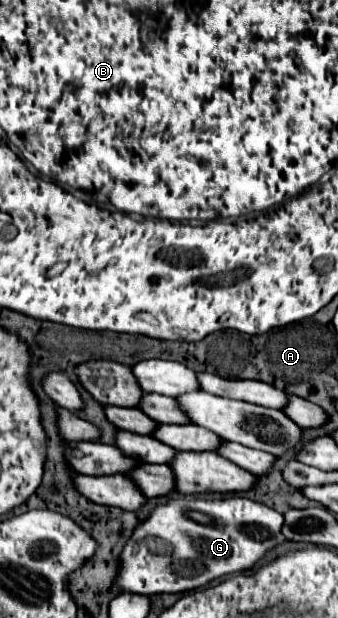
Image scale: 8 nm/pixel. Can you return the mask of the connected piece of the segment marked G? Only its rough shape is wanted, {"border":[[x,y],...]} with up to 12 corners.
{"border":[[242,496],[168,500],[134,528],[114,582],[188,592],[286,540]]}

